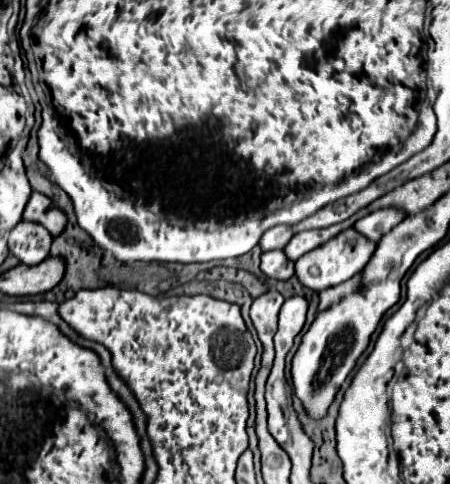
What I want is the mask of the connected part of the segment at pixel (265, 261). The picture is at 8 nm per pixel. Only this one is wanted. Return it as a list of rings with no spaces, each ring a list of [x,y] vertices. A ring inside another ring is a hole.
[[[282,250],[264,252],[260,268],[268,278],[276,278],[276,280],[288,280],[294,276],[294,262],[288,260]]]

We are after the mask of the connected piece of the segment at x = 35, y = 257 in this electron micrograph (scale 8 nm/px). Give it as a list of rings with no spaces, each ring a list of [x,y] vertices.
[[[20,222],[8,236],[8,246],[10,252],[22,262],[22,264],[38,264],[42,260],[46,260],[50,254],[50,244],[52,244],[52,234],[40,226],[40,224],[32,224],[32,222]]]

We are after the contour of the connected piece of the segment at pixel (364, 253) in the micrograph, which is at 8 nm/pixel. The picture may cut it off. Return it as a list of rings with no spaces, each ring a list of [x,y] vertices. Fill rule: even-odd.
[[[348,228],[348,230],[340,232],[338,236],[330,238],[326,244],[322,244],[322,246],[310,250],[308,254],[304,254],[302,258],[298,258],[296,260],[296,276],[306,288],[310,288],[314,292],[332,288],[340,282],[350,280],[354,274],[358,274],[368,264],[374,248],[376,248],[376,244],[368,242],[362,234],[356,234],[354,228]]]

